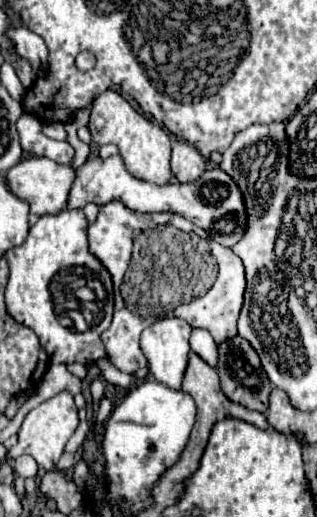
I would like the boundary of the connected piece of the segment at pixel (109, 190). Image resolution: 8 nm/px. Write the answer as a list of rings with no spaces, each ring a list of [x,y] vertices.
[[[119,155],[101,159],[91,157],[87,159],[83,167],[77,169],[77,179],[73,183],[73,189],[69,193],[67,209],[83,209],[89,203],[95,205],[107,205],[107,201],[119,199],[127,209],[139,211],[139,213],[177,213],[195,223],[197,227],[205,229],[211,239],[217,239],[217,243],[225,247],[233,247],[245,231],[245,203],[243,195],[233,183],[233,179],[223,173],[217,167],[209,167],[209,171],[199,177],[197,183],[165,183],[155,185],[141,179],[135,179],[123,165],[123,159]]]

